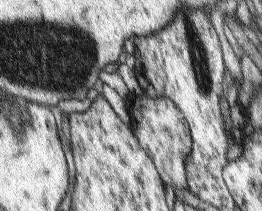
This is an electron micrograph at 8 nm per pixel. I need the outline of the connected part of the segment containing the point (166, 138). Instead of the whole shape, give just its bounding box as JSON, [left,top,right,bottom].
[126,96,192,190]

